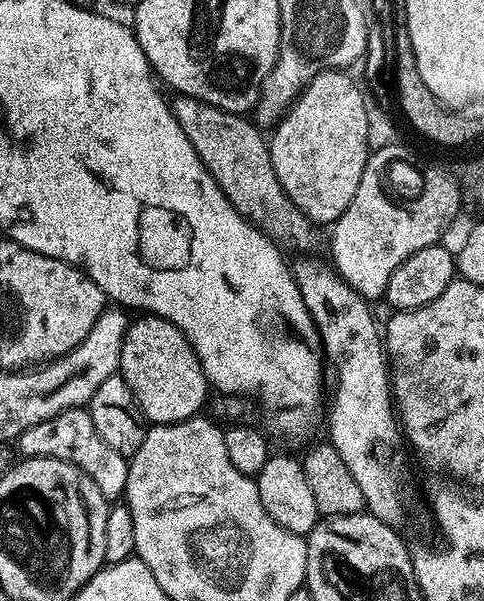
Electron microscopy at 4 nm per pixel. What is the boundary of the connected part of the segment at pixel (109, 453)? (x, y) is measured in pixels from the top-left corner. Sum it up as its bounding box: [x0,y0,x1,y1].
[16,408,129,502]

